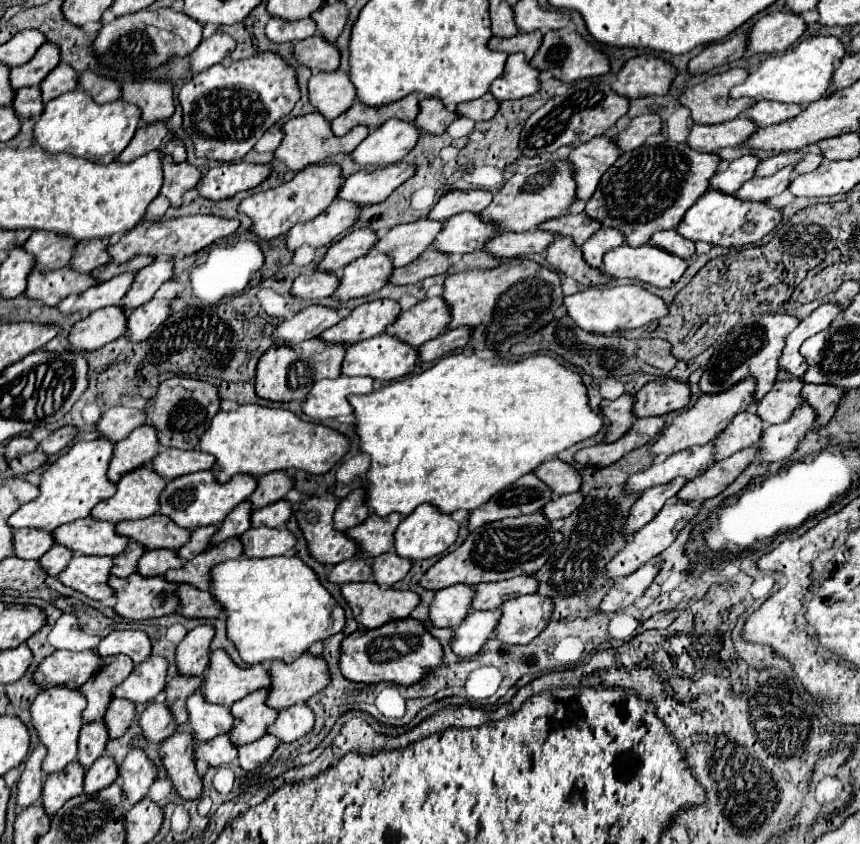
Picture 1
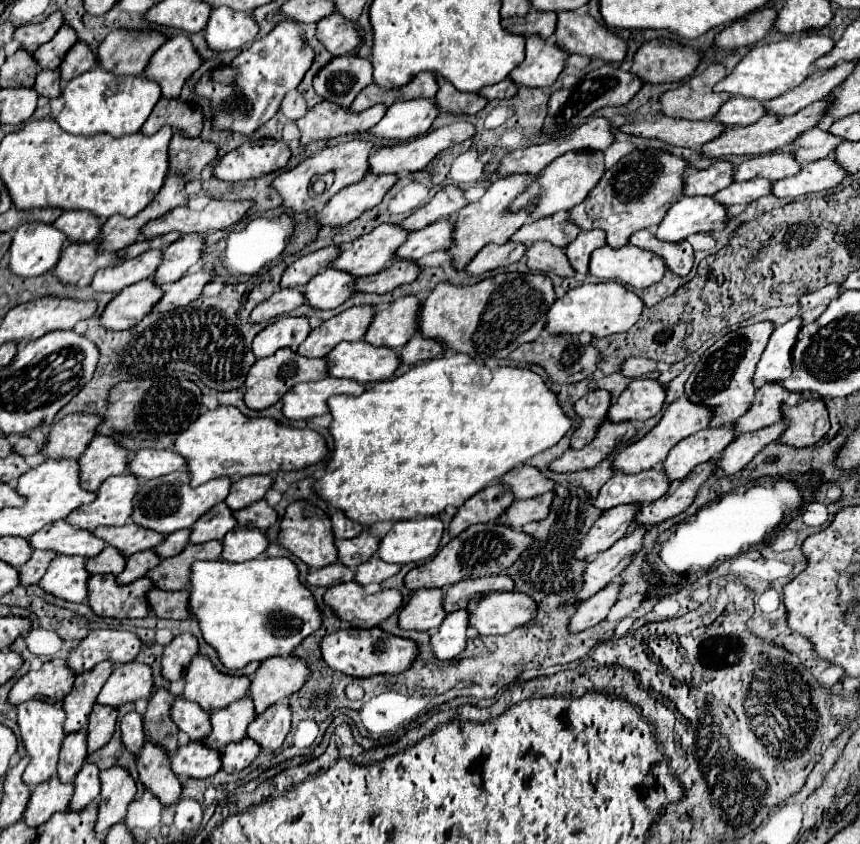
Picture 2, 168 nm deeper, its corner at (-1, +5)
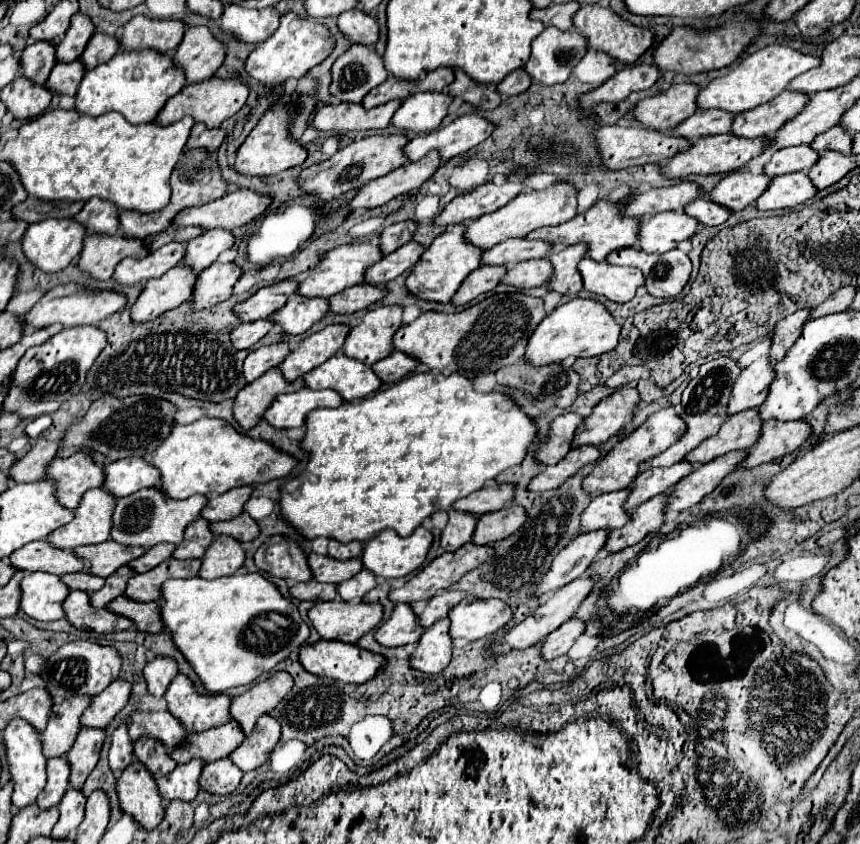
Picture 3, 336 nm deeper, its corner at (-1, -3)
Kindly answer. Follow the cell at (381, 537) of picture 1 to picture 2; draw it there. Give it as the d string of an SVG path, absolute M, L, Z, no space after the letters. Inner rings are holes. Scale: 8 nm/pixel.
M365 530L361 532L361 536L351 538L351 540L335 540L339 562L343 566L357 568L359 564L367 562L377 552L377 542L379 538L369 536Z

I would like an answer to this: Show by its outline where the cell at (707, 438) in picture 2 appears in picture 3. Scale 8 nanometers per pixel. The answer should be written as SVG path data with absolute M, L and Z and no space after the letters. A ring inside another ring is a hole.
M681 460L673 466L667 468L649 468L645 472L641 472L635 482L631 484L631 496L625 504L625 510L633 510L639 504L647 502L649 498L669 490L671 486L675 486L675 482L679 482L681 478L689 476L689 472L693 472L693 468L697 468L697 464L691 464L687 460Z

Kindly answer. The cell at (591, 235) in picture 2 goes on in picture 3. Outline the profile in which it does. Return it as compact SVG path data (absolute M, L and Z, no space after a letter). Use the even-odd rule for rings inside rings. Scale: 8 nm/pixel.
M581 244L567 246L567 248L551 254L549 260L555 268L555 276L549 282L551 290L555 290L559 294L571 294L573 296L583 288L581 274L577 270L583 256L587 256L587 246L581 246Z

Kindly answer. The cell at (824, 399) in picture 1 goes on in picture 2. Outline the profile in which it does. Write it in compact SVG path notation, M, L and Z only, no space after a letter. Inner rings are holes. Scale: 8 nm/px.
M789 394L781 404L785 432L777 442L793 448L805 448L819 442L829 432L829 414L825 402L797 402Z

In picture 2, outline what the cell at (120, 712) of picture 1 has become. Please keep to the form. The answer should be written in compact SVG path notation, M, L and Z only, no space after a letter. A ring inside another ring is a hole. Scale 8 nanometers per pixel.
M93 706L87 722L87 754L93 754L101 746L105 746L113 732L117 722L117 710L111 706Z

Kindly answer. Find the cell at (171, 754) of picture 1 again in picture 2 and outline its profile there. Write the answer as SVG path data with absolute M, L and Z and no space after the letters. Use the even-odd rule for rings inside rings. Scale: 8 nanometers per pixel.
M145 742L145 746L137 754L137 772L143 786L153 796L157 796L163 806L171 806L179 800L181 782L177 780L173 770L169 770L169 758L165 758L165 754L157 750L157 746L149 746L149 742Z

